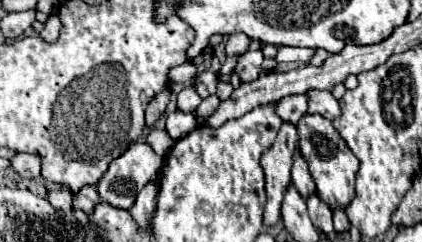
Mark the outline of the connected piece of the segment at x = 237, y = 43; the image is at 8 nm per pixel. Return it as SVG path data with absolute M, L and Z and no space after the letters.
M236 33L226 36L225 43L226 54L239 57L246 49L248 49L250 39L248 39L248 35L244 35L244 33Z

